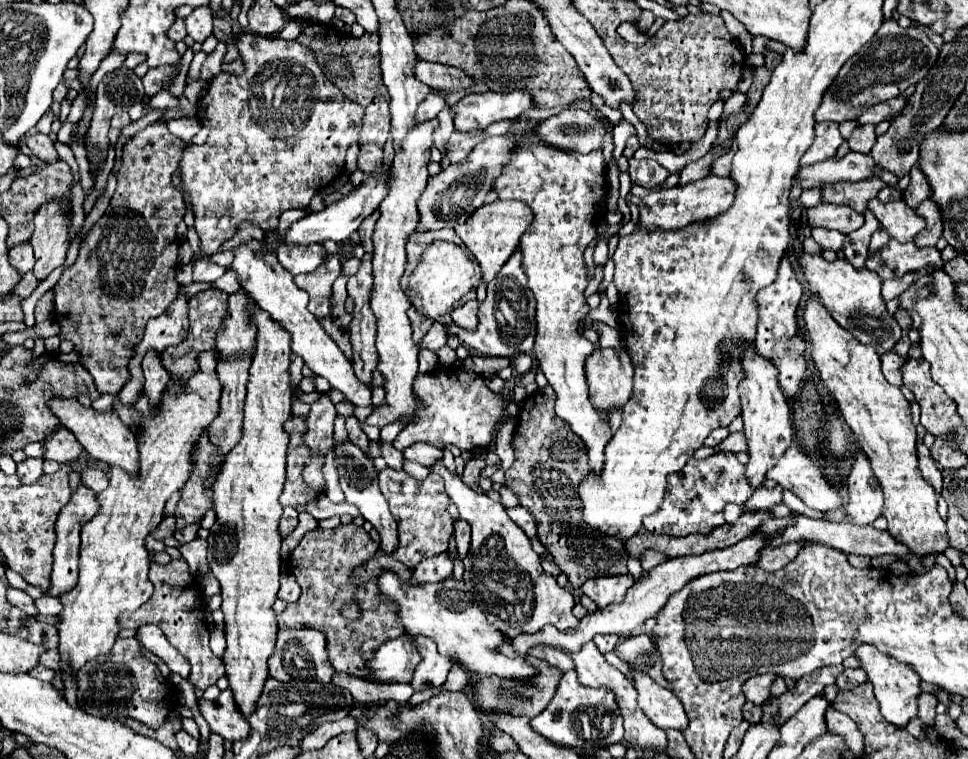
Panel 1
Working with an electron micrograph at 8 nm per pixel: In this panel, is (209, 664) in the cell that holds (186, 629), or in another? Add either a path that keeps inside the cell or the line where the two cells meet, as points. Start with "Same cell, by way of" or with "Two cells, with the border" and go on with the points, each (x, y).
Same cell, by way of (197, 645)

